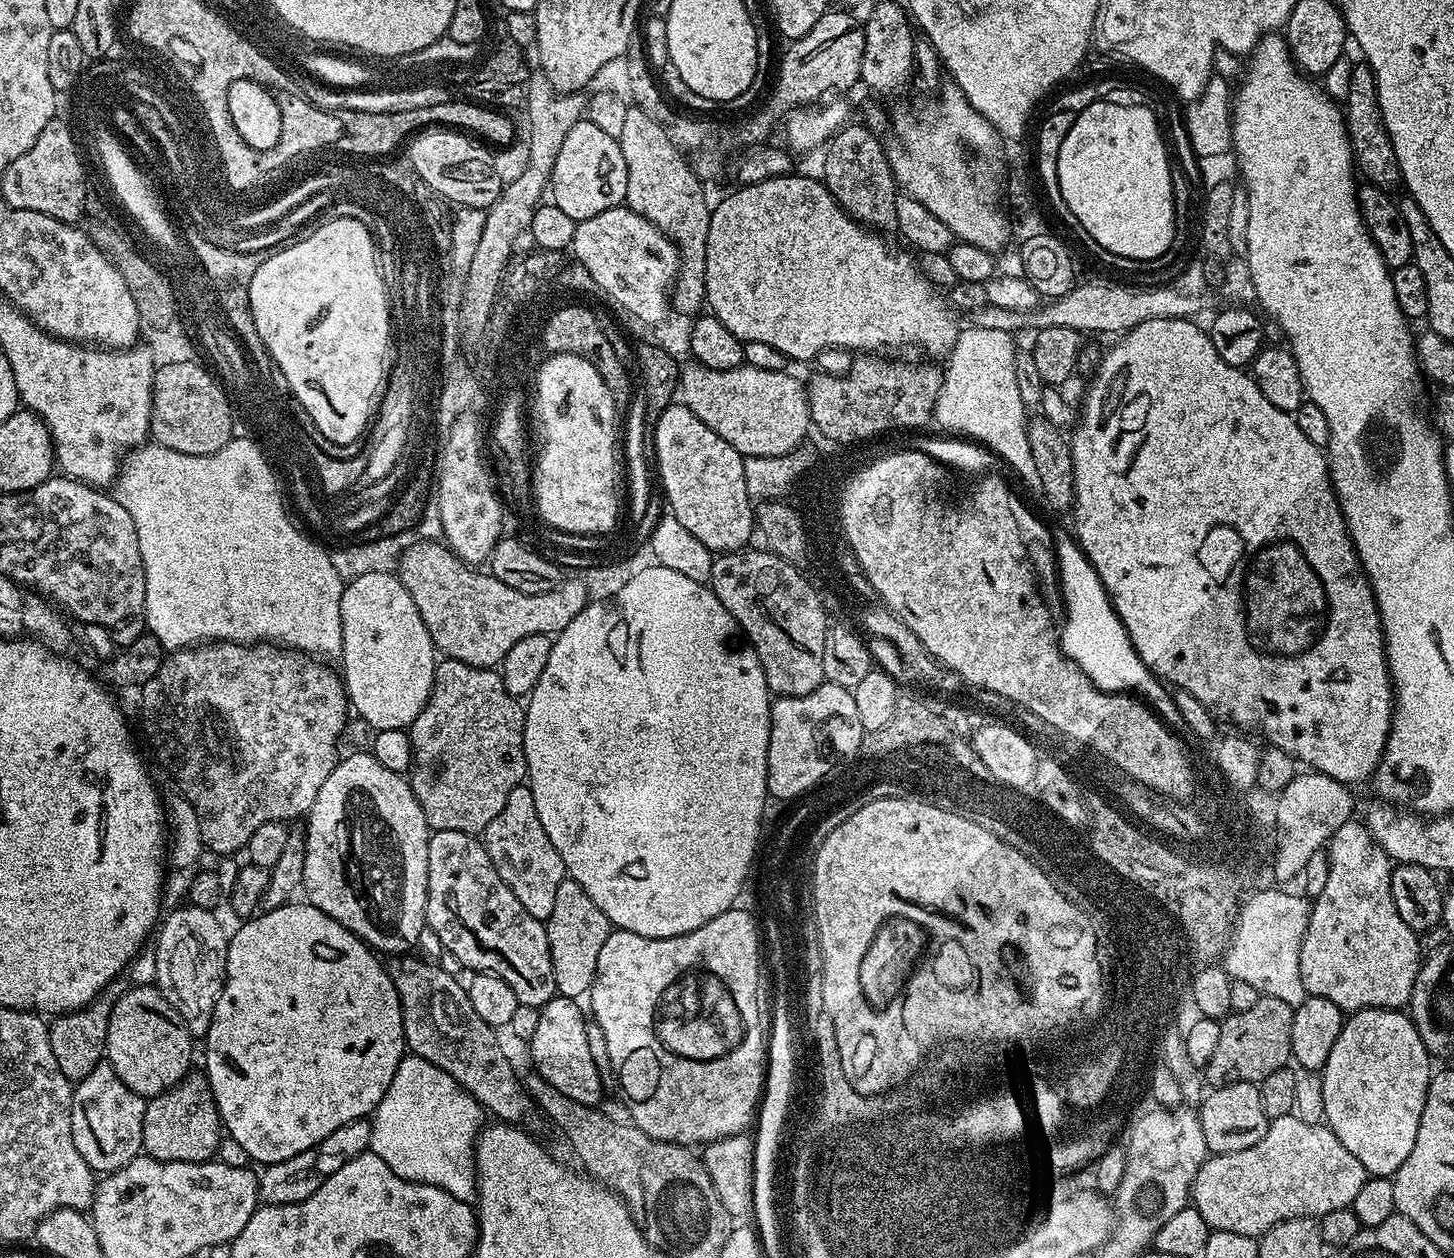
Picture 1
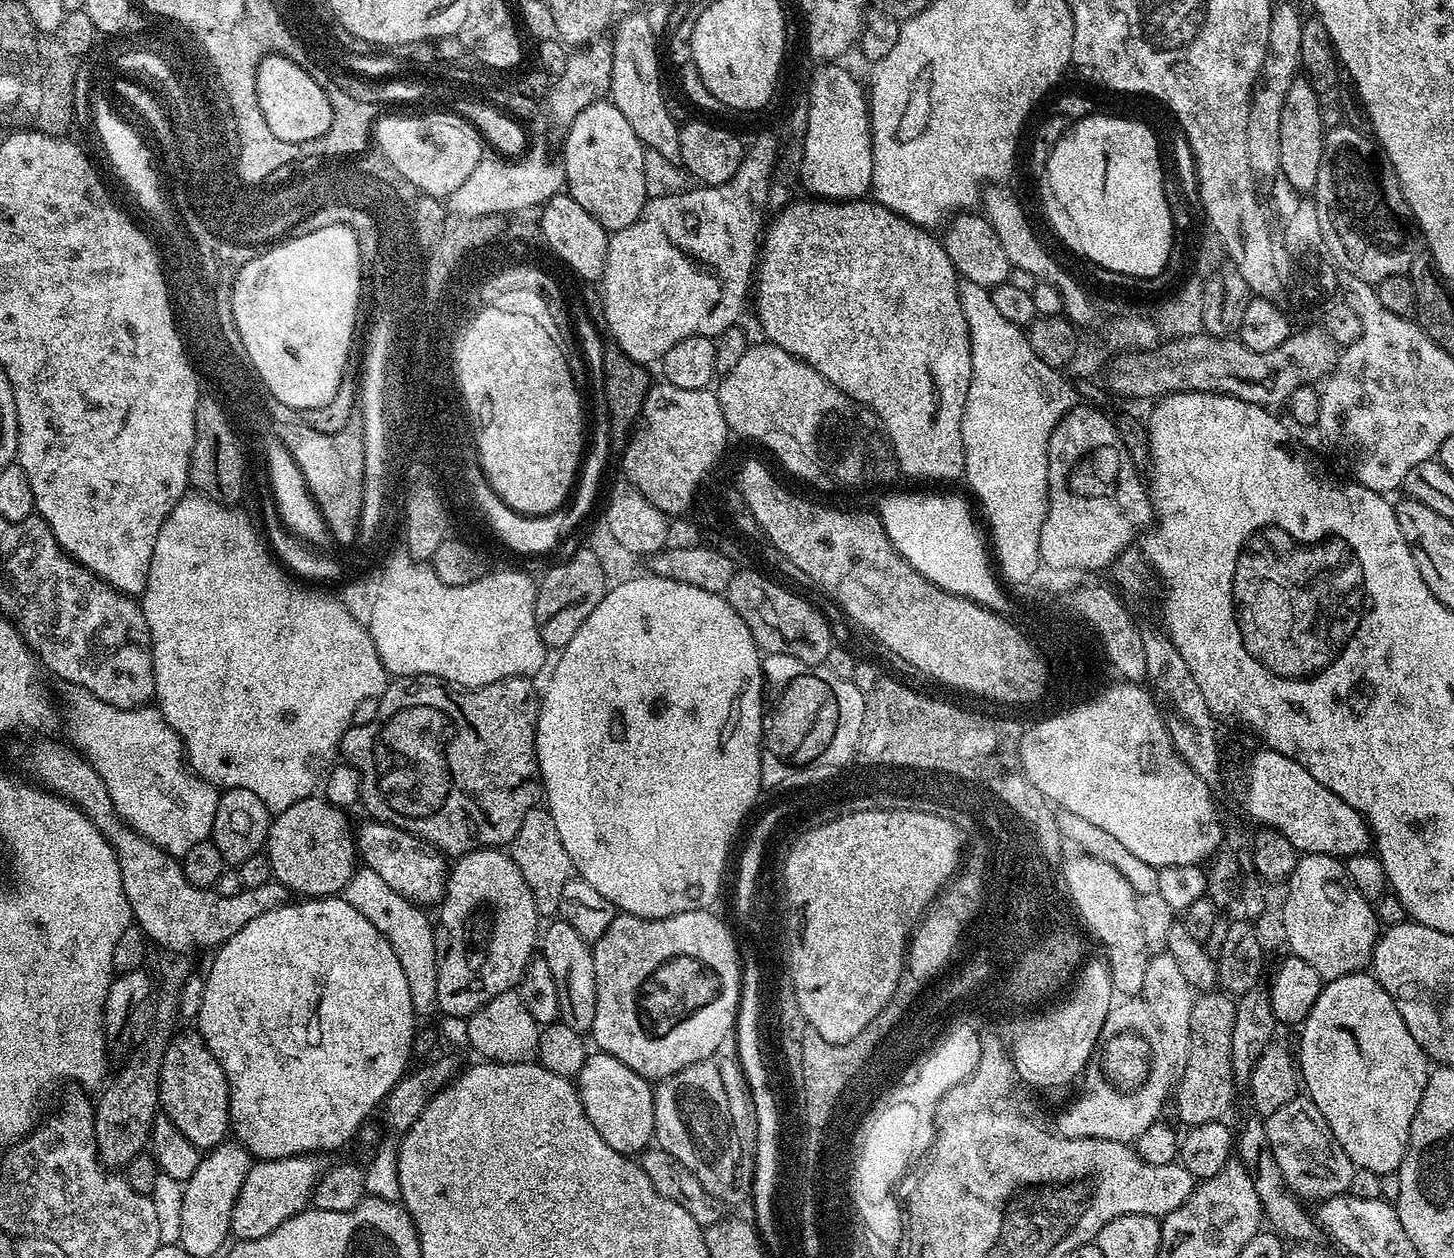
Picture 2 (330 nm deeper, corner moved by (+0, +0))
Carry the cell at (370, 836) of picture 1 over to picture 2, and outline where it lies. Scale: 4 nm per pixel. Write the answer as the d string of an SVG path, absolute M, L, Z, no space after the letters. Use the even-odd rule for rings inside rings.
M316 794L307 796L302 802L294 802L294 806L290 806L290 810L275 813L272 825L268 828L268 842L266 845L266 855L272 867L272 880L275 883L286 886L289 893L296 894L296 892L301 892L299 895L304 898L323 898L343 893L348 884L348 880L351 879L353 873L358 868L358 853L354 839L354 828L353 825L348 825L348 816L349 813L345 809L335 808L329 800L323 799Z

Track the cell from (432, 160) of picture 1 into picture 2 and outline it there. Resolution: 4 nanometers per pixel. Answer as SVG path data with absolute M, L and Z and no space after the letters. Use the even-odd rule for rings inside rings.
M452 110L424 112L421 116L383 116L374 125L374 144L393 168L419 189L447 198L466 182L486 155L486 145L468 119Z

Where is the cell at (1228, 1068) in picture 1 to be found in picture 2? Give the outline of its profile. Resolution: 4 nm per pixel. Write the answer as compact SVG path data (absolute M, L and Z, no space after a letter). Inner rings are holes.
M1213 990L1197 995L1194 1010L1190 1010L1190 1038L1183 1057L1184 1073L1181 1076L1179 1073L1174 1088L1176 1112L1184 1126L1224 1120L1232 1108L1232 1095L1238 1092L1231 1068L1231 1034L1236 1006L1237 1001L1231 995Z

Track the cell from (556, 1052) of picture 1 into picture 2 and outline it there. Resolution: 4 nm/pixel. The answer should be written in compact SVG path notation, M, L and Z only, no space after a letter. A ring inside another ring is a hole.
M599 1050L593 1051L586 1058L586 1062L580 1071L578 1091L582 1106L586 1110L586 1118L590 1118L590 1122L594 1122L594 1130L598 1130L598 1134L602 1134L602 1142L606 1142L606 1146L618 1150L623 1156L632 1156L643 1153L653 1143L654 1102L652 1097L654 1088L643 1076L634 1070L630 1070L630 1066L618 1062L618 1058L614 1058L610 1054Z

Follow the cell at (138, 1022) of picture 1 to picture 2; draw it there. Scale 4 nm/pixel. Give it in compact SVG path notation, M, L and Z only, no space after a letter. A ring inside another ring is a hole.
M199 1031L176 1034L162 1060L159 1107L163 1115L168 1116L170 1122L174 1122L174 1126L178 1126L178 1130L182 1130L182 1134L186 1134L196 1148L211 1150L225 1143L229 1135L229 1106L226 1074L222 1066L218 1066L214 1054L210 1054Z

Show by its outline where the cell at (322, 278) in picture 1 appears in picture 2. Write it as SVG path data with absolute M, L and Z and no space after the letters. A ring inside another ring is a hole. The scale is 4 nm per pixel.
M334 224L323 225L320 230L310 234L289 235L287 238L265 247L252 261L246 262L246 266L242 266L240 272L237 272L236 281L232 284L234 322L238 326L242 346L246 346L246 354L250 354L250 362L254 366L254 370L260 375L262 383L269 388L270 394L274 394L274 398L278 398L278 402L284 402L286 406L297 410L324 408L338 394L343 374L349 367L348 355L352 352L352 335L356 332L356 315L360 312L360 271L362 271L362 265L354 230L347 224Z

